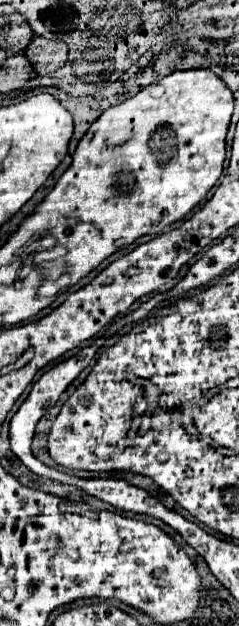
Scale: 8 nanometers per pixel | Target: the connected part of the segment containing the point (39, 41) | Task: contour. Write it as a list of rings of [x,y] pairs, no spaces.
[[[35,36],[35,40],[31,40],[31,44],[27,46],[25,56],[31,60],[35,72],[39,76],[45,76],[59,70],[67,62],[67,52],[69,48],[65,42]]]

